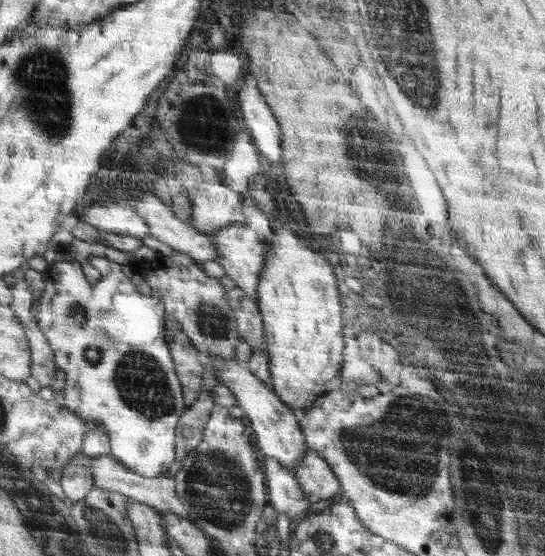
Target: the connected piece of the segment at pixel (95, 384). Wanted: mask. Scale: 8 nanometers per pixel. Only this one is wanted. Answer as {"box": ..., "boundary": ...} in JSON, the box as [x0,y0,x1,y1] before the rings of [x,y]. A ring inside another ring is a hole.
{"box":[36,255,185,477],"boundary":[[[100,255],[90,256],[90,258],[87,257],[87,262],[90,262],[91,266],[101,273],[101,279],[96,284],[90,285],[87,279],[85,279],[79,261],[58,262],[49,266],[42,273],[45,289],[39,299],[39,312],[37,312],[36,321],[38,322],[41,333],[43,333],[50,347],[53,349],[57,370],[63,370],[63,374],[65,374],[65,386],[62,389],[64,397],[61,399],[60,404],[71,412],[78,414],[85,422],[93,421],[104,427],[107,436],[110,438],[111,456],[117,459],[121,464],[124,464],[127,468],[134,470],[137,474],[144,477],[165,475],[165,472],[167,472],[169,468],[163,468],[163,466],[171,466],[171,464],[175,462],[175,431],[181,412],[185,410],[185,404],[183,404],[183,398],[181,398],[181,384],[179,384],[172,356],[170,355],[167,343],[165,343],[165,335],[163,335],[163,324],[165,324],[165,320],[163,320],[163,316],[165,316],[163,302],[159,300],[159,295],[153,295],[153,293],[151,295],[139,294],[139,292],[135,290],[135,286],[129,282],[129,278],[121,278],[121,269],[123,266],[121,266],[120,263],[113,262],[111,259],[101,257]],[[76,304],[83,309],[85,322],[77,322],[73,318],[72,312]],[[88,346],[97,348],[101,353],[101,360],[99,360],[99,362],[95,362],[95,364],[85,362],[83,351]]]}

